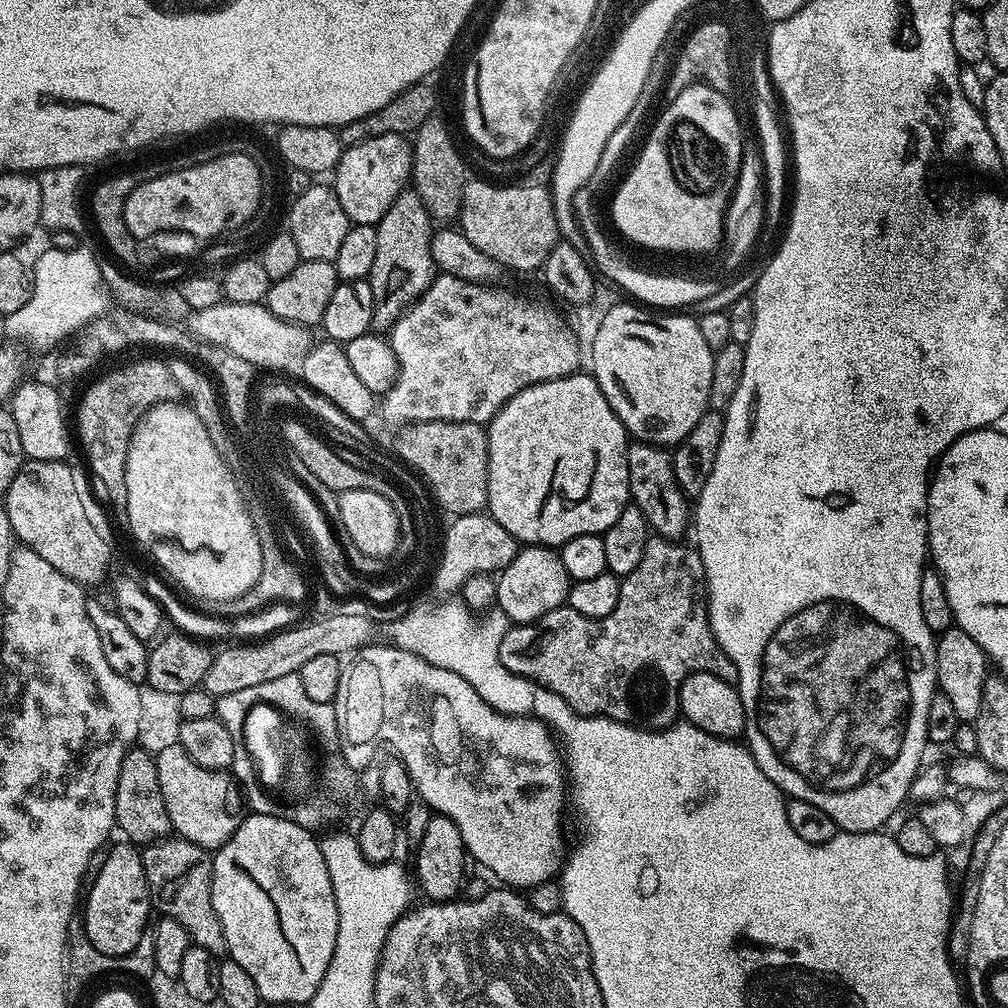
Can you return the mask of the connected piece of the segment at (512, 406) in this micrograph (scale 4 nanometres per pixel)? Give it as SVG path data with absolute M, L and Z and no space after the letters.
M573 374L563 376L550 382L542 382L514 394L506 406L487 425L488 433L488 506L487 511L518 542L528 546L559 546L570 542L570 538L578 538L582 534L599 536L614 522L618 522L618 514L629 507L628 491L628 445L630 437L623 422L614 414L610 402L606 402L606 394L598 386L595 376L591 374Z

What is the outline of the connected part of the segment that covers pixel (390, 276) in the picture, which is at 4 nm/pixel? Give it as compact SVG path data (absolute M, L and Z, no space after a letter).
M405 190L394 198L394 206L375 225L377 249L373 265L366 277L374 294L374 318L372 328L384 334L419 300L438 275L432 257L434 219L422 198L414 190Z

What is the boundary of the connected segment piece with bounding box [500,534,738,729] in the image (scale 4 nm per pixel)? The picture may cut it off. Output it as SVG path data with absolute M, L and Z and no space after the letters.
M652 534L649 535L646 542L646 554L642 558L642 562L638 562L638 570L634 570L629 576L621 579L618 606L614 606L614 610L610 610L610 614L606 614L606 618L601 620L586 618L582 614L578 614L578 610L567 606L550 610L550 614L538 618L532 624L518 624L509 627L502 638L500 661L506 670L510 670L519 676L525 676L528 680L534 681L535 684L541 684L542 687L548 688L554 694L561 696L575 712L581 712L584 716L608 716L610 719L623 724L636 724L639 721L645 728L664 728L677 719L680 687L684 679L692 672L709 672L731 684L736 684L738 681L738 670L734 666L734 662L723 652L720 643L717 642L712 633L710 618L708 617L707 598L708 579L706 578L706 570L700 553L696 551L695 547L688 545L687 548L684 542L665 540L662 536Z

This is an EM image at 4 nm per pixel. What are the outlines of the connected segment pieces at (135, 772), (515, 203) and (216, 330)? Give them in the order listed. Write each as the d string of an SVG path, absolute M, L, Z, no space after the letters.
M139 746L129 748L124 755L122 770L118 774L118 790L114 798L116 828L124 831L129 841L137 846L147 846L165 839L172 832L166 802L162 802L162 786L158 786L158 766L153 753Z
M469 179L461 200L458 227L478 250L482 250L482 254L494 258L501 269L513 268L516 272L543 269L550 250L561 241L551 191L547 187L526 186L522 182L499 188L484 180Z
M221 302L206 306L206 310L192 312L187 317L186 328L199 341L222 347L238 358L244 358L260 370L282 374L295 369L312 349L314 337L301 324L291 324L275 316L267 303L236 304Z

